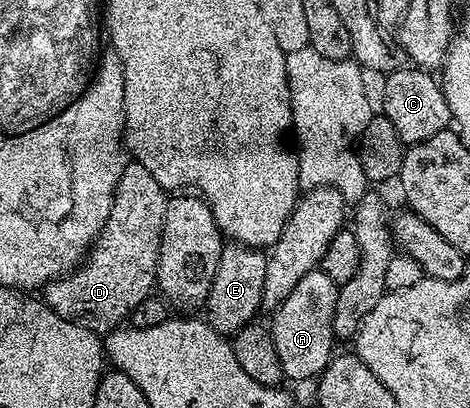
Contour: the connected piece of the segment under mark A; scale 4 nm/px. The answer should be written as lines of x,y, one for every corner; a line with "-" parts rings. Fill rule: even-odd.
322,268
309,271
309,275
305,275
305,279
301,279
301,283
297,283
297,287
293,287
293,291
289,291
285,303
281,303
279,308
274,310
272,321
269,321
271,330
271,338
277,347
277,359
281,359
281,371
284,378
291,381
307,381
318,378
323,369
331,361
333,350
331,348
337,344
335,336
335,328
333,327
333,315
337,307
337,295
339,294
339,286
333,279
329,279
329,275
325,275

